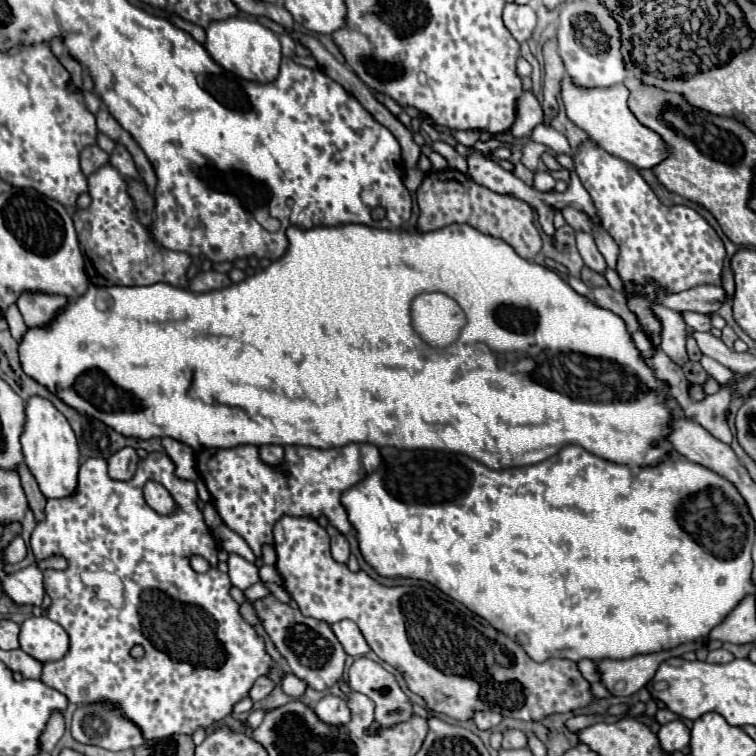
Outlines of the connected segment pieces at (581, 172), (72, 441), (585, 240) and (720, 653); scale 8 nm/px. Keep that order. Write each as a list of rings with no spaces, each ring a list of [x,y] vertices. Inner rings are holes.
[[[592,140],[582,144],[574,164],[582,186],[598,208],[602,228],[620,248],[618,274],[624,280],[626,290],[634,294],[634,298],[628,298],[628,306],[638,316],[652,344],[660,346],[660,322],[650,308],[650,302],[656,300],[654,286],[650,286],[646,278],[654,278],[670,292],[682,292],[700,284],[720,284],[722,262],[726,256],[724,244],[696,210],[688,206],[664,206],[632,164],[608,154]],[[634,284],[642,284],[648,296],[640,296],[632,288]]]
[[[30,396],[24,408],[26,422],[24,432],[20,436],[24,462],[38,480],[38,486],[46,498],[66,498],[76,490],[78,468],[80,468],[80,452],[76,444],[76,436],[64,418],[62,412],[50,400],[42,396]]]
[[[576,232],[576,244],[578,244],[578,250],[580,250],[580,254],[582,254],[584,264],[586,264],[590,270],[594,270],[594,272],[598,272],[598,274],[604,276],[604,272],[606,272],[606,260],[604,260],[602,254],[598,252],[592,234]]]
[[[724,648],[712,650],[708,654],[708,662],[714,662],[714,664],[724,664],[724,662],[732,662],[732,660],[734,660],[734,656],[728,650],[724,650]]]

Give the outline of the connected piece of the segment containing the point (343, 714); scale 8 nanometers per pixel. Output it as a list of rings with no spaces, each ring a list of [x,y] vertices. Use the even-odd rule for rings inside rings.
[[[324,696],[316,708],[314,708],[316,716],[320,722],[324,724],[332,724],[332,726],[340,726],[346,724],[350,720],[350,710],[344,698],[338,696]]]

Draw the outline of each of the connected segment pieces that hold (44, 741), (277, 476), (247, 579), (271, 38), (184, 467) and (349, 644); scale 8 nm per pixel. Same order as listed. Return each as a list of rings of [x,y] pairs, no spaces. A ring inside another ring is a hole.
[[[55,711],[39,739],[40,749],[46,752],[51,752],[54,750],[60,738],[62,738],[65,733],[66,726],[64,722],[63,713]]]
[[[348,444],[330,450],[286,446],[284,466],[280,468],[264,464],[256,446],[236,446],[230,450],[208,448],[198,454],[198,470],[204,476],[218,514],[228,528],[232,528],[248,542],[256,558],[262,556],[262,544],[272,544],[272,526],[284,514],[312,518],[324,514],[342,534],[352,532],[352,524],[348,520],[346,508],[340,502],[340,496],[344,490],[358,484],[364,476],[372,474],[378,464],[380,454],[372,444]]]
[[[230,554],[230,558],[228,558],[228,576],[230,576],[230,582],[240,590],[246,590],[252,584],[260,582],[258,566],[254,566],[252,562],[244,560],[238,554]]]
[[[226,18],[226,20],[214,20],[206,28],[206,50],[210,56],[228,72],[244,78],[244,80],[256,80],[256,82],[272,82],[278,76],[280,68],[280,40],[278,36],[252,20],[246,18]]]
[[[162,438],[162,446],[168,452],[168,456],[174,460],[176,464],[176,474],[184,480],[196,480],[198,478],[198,470],[196,470],[196,456],[194,450],[178,440],[172,438]]]
[[[340,620],[340,622],[332,624],[332,630],[334,630],[336,638],[340,640],[340,644],[344,646],[346,654],[364,656],[370,652],[370,646],[366,644],[360,628],[352,620]]]

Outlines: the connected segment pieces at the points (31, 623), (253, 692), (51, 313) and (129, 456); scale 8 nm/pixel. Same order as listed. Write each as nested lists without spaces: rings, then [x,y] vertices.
[[[30,616],[20,626],[20,648],[40,662],[60,660],[70,646],[66,630],[48,616]]]
[[[260,676],[260,678],[252,684],[248,696],[250,696],[254,702],[256,702],[256,700],[262,700],[264,696],[268,696],[268,694],[272,692],[272,688],[274,688],[274,684],[272,684],[266,676]]]
[[[24,292],[16,304],[28,328],[44,328],[44,324],[50,324],[56,318],[56,312],[68,304],[68,298],[42,292]]]
[[[124,446],[120,452],[114,452],[108,460],[108,472],[114,480],[130,480],[136,472],[138,464],[138,454],[134,448]]]

